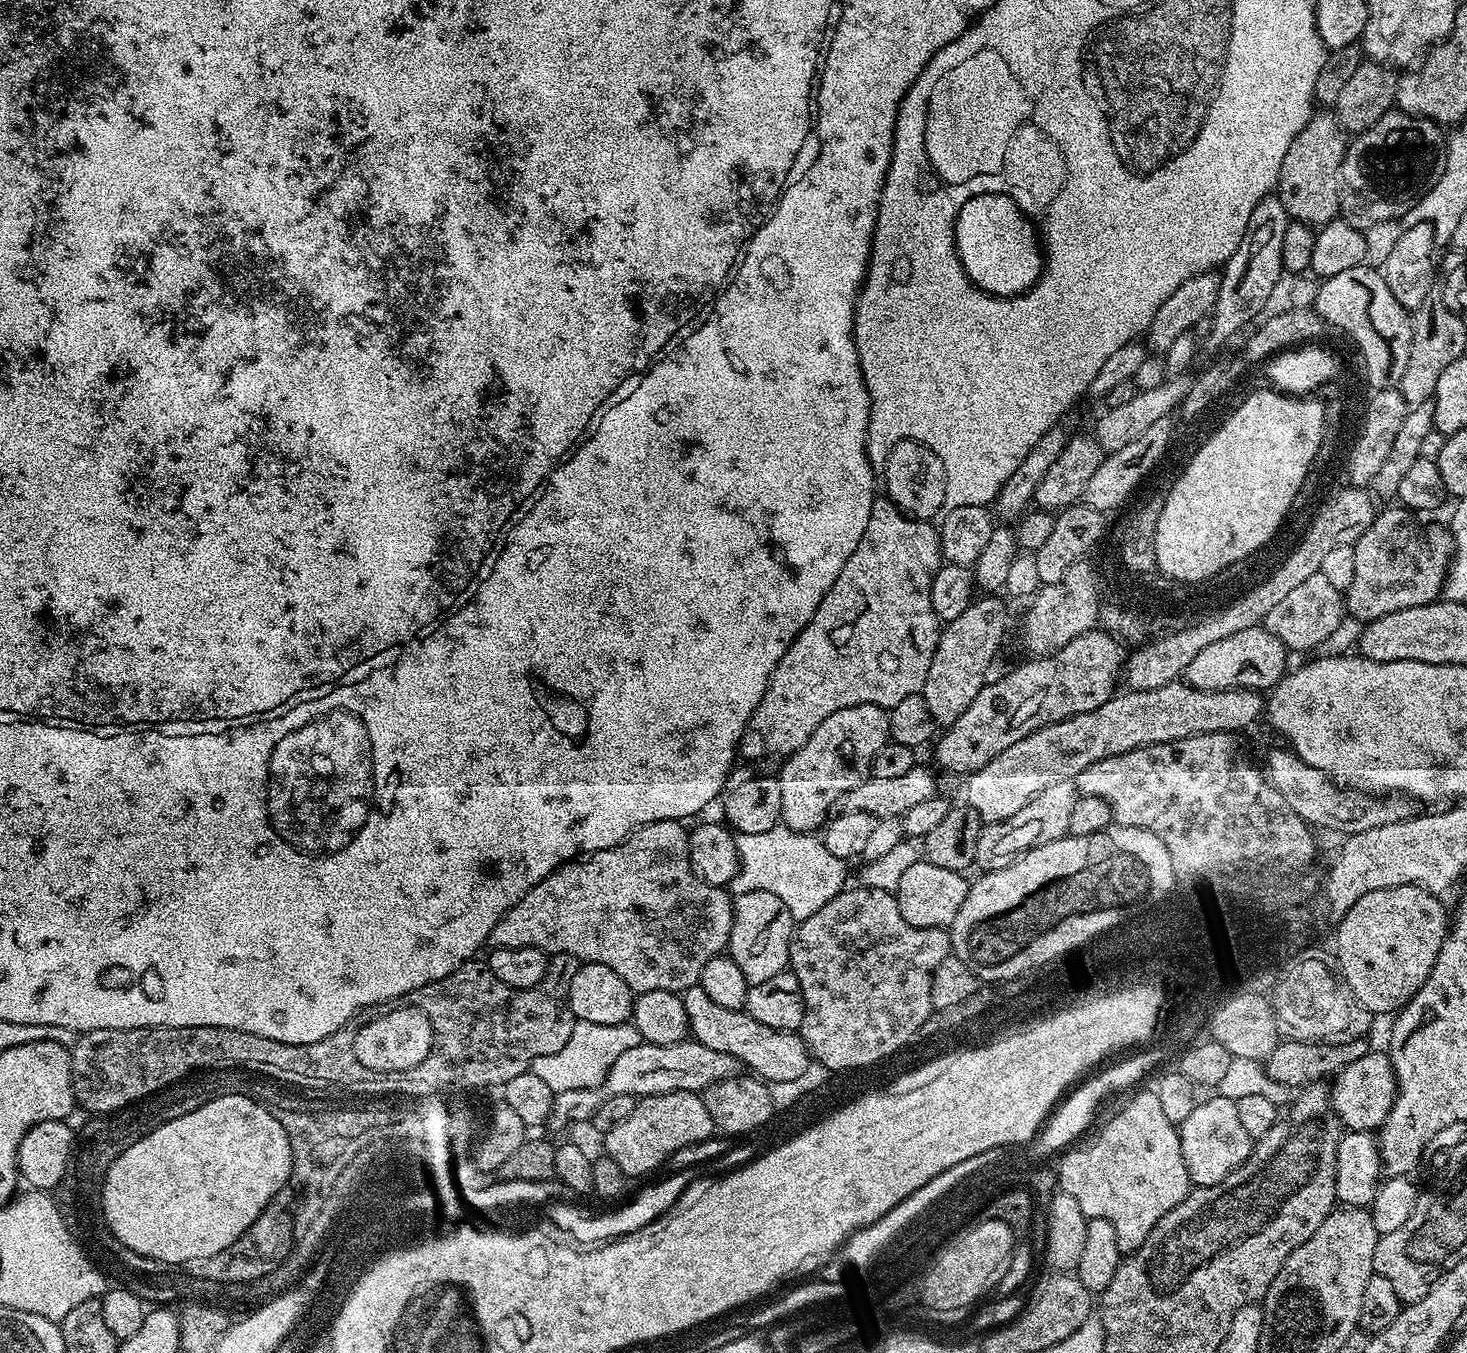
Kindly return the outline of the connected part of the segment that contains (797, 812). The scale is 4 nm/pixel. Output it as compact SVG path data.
M863 704L834 710L834 714L806 738L806 746L781 763L784 765L778 771L778 779L782 786L782 824L799 833L812 834L823 829L830 816L828 808L835 804L837 807L848 792L862 786L871 773L874 754L878 754L888 741L888 712L885 709Z

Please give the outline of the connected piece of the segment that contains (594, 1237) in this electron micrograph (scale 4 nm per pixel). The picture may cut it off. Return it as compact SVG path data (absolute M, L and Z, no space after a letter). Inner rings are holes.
M681 1169L671 1173L670 1177L646 1187L638 1196L634 1197L627 1206L614 1212L604 1214L592 1214L584 1208L562 1204L563 1201L552 1200L544 1207L542 1212L543 1219L555 1222L557 1225L570 1232L575 1243L586 1246L594 1246L605 1243L611 1239L619 1239L638 1229L646 1228L653 1221L660 1219L664 1213L668 1212L680 1199L681 1194L689 1185L694 1182L693 1171L691 1169Z

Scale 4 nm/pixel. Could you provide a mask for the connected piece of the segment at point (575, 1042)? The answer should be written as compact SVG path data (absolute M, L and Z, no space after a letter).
M576 1020L566 1046L562 1046L558 1054L546 1054L538 1058L530 1071L538 1074L538 1078L542 1078L542 1082L546 1082L546 1086L550 1086L554 1094L566 1090L600 1088L614 1062L618 1062L618 1058L626 1054L626 1050L640 1043L642 1041L638 1030L630 1022L618 1026L598 1026L598 1022Z

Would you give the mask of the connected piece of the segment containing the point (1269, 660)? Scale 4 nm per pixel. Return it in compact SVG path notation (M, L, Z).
M1263 626L1241 630L1238 634L1230 634L1230 638L1222 638L1222 642L1213 642L1194 654L1194 662L1186 666L1183 679L1198 690L1217 692L1231 688L1254 688L1257 690L1270 690L1286 674L1289 667L1290 653L1284 643L1270 630Z

